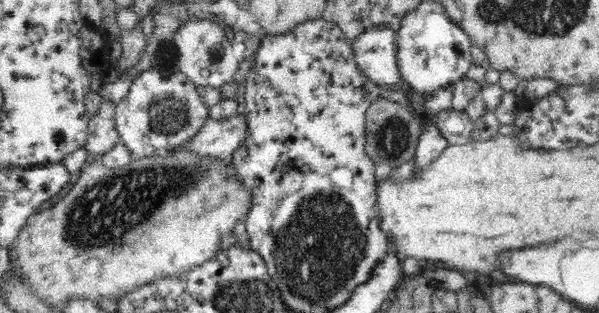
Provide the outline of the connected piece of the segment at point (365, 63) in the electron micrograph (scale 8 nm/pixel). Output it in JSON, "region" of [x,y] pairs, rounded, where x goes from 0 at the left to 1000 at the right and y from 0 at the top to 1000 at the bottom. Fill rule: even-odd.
{"region":[[[649,80],[623,89],[591,128],[599,224],[638,278],[673,259],[664,201],[664,102]]]}

